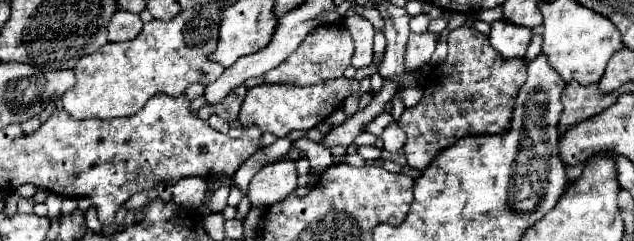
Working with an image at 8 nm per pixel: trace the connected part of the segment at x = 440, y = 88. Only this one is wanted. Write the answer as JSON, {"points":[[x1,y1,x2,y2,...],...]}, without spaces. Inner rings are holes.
{"points":[[469,26,453,30,447,36,447,44,447,60,425,76,423,100,405,110,399,120,399,126,407,134,403,146,407,166,415,170,425,170,437,152,465,136,509,132,515,96,527,78,525,60,505,60,491,48,485,34]]}

